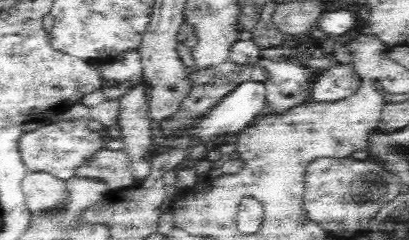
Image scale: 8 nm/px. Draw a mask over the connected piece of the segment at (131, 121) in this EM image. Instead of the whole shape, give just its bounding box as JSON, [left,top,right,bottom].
[113,82,153,182]

